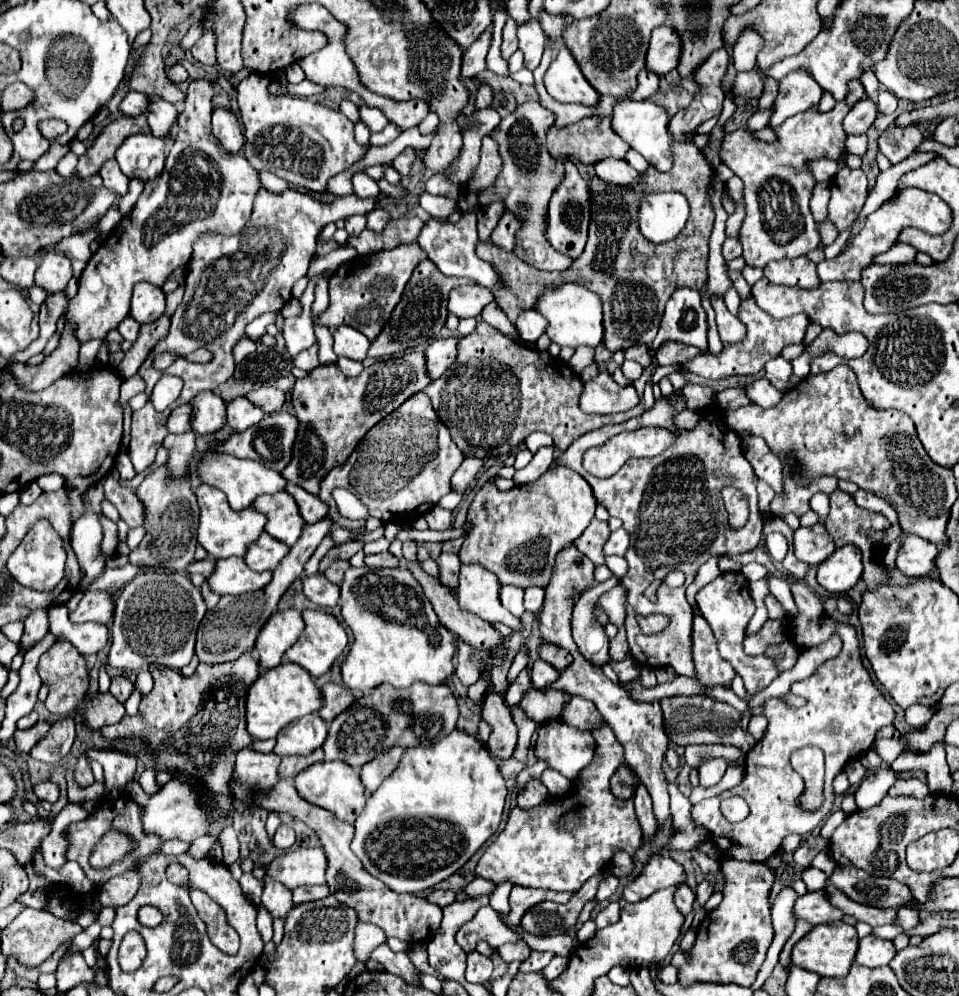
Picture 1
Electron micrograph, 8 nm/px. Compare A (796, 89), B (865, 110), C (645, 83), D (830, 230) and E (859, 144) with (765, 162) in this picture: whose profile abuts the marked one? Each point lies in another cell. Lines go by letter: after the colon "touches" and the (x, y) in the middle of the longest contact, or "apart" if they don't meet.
A: touches (795, 114)
B: touches (842, 122)
C: apart
D: touches (818, 232)
E: touches (844, 144)

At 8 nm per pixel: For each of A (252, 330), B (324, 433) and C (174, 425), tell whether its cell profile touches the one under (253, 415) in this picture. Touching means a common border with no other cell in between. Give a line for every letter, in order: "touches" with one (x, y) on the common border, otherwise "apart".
A: apart
B: apart
C: apart

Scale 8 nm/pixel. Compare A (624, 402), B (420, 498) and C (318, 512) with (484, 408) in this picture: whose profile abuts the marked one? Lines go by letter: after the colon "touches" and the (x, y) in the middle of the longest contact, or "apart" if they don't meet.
A: touches (600, 413)
B: touches (443, 424)
C: apart

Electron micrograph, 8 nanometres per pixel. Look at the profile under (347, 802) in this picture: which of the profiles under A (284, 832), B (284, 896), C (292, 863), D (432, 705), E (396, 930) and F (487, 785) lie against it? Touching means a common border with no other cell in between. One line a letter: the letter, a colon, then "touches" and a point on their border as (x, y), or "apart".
A: apart
B: apart
C: apart
D: touches (343, 762)
E: touches (319, 806)
F: touches (362, 810)

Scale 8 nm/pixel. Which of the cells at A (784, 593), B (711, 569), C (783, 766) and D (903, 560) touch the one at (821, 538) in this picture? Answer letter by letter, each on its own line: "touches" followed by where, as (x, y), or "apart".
A: apart
B: apart
C: touches (795, 553)
D: apart

